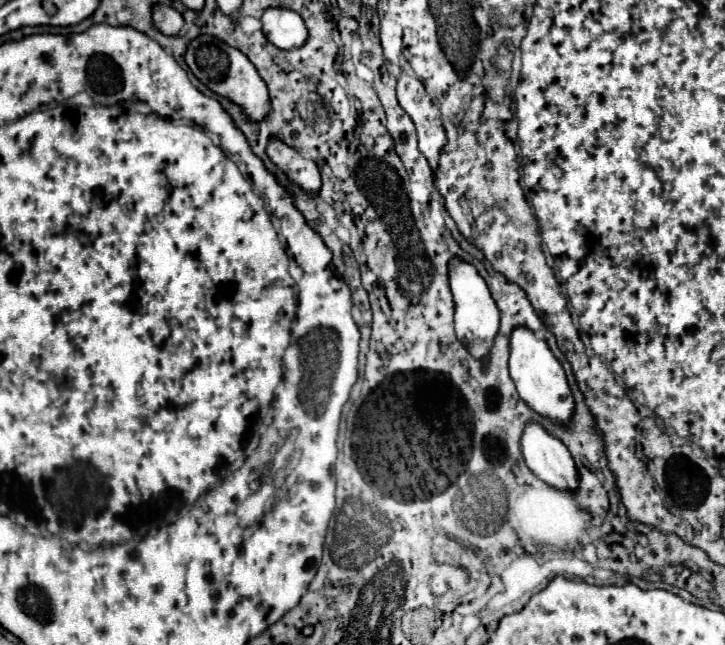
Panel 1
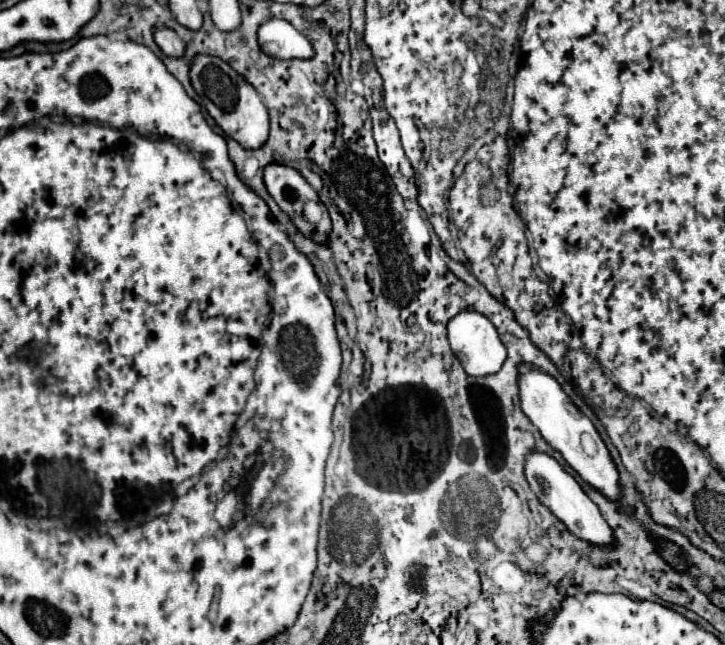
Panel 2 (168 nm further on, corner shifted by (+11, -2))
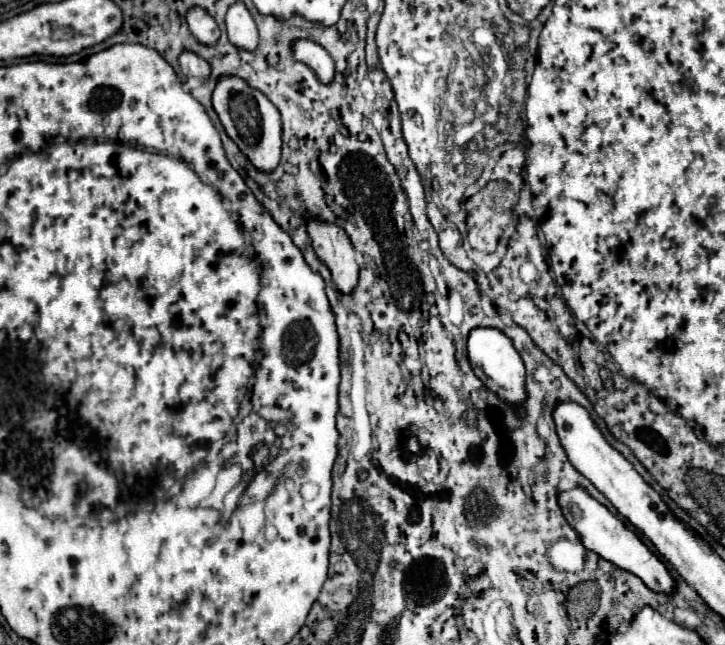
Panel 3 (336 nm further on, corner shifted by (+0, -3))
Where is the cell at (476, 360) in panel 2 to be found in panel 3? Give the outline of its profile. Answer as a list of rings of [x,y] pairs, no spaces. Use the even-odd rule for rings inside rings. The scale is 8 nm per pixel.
[[[474,328],[468,338],[468,360],[470,360],[476,376],[484,382],[484,386],[490,392],[500,396],[500,400],[512,404],[514,410],[522,408],[524,400],[528,400],[528,392],[524,388],[526,368],[524,368],[520,354],[512,346],[512,340],[506,334],[502,334],[496,328]]]

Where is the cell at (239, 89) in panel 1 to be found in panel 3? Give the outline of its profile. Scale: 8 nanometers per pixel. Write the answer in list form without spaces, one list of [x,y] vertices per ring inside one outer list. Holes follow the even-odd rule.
[[[234,76],[220,78],[212,94],[212,102],[226,134],[236,142],[252,166],[260,172],[272,172],[280,162],[282,148],[282,120],[276,106],[260,90],[250,88],[244,80]]]

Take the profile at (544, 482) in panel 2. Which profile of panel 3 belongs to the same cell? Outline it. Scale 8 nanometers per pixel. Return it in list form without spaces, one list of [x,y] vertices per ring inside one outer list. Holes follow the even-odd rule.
[[[574,488],[568,492],[560,492],[558,494],[558,502],[560,508],[568,520],[568,524],[580,534],[582,544],[600,554],[604,560],[612,562],[614,566],[632,572],[634,576],[638,576],[652,592],[662,592],[662,594],[674,594],[676,590],[676,580],[670,574],[670,570],[658,560],[658,556],[654,556],[642,542],[640,538],[630,532],[612,512],[608,512],[606,506],[602,506],[598,500],[594,500],[584,488]]]

